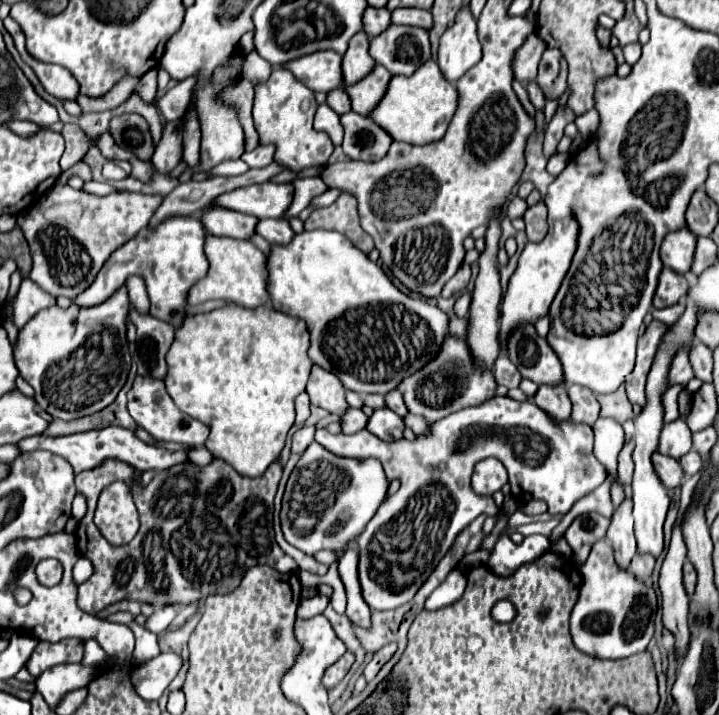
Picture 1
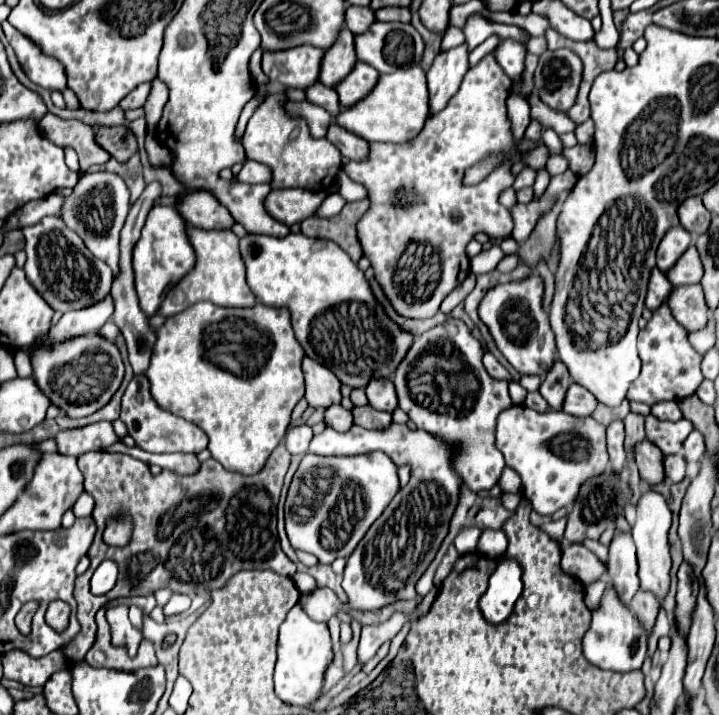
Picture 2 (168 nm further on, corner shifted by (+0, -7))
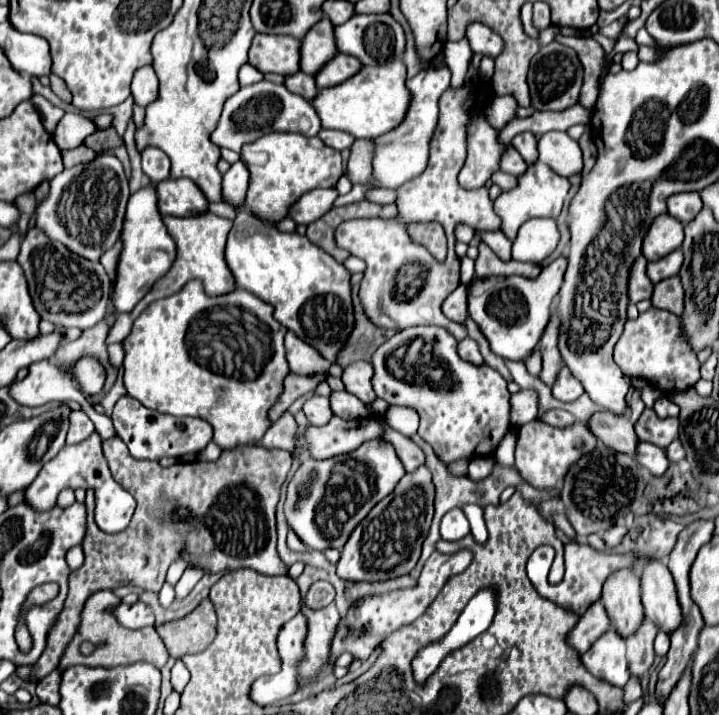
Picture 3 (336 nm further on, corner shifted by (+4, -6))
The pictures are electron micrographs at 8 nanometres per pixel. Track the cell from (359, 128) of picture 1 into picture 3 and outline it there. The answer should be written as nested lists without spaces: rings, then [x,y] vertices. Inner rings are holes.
[[[321,130],[319,138],[325,146],[331,146],[335,150],[345,150],[351,148],[351,144],[355,142],[355,138],[347,132],[339,132],[339,130]]]

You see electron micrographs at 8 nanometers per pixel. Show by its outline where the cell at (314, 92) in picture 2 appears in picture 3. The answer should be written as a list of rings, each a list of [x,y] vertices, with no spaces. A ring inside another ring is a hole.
[[[295,72],[291,76],[285,78],[285,86],[289,92],[295,92],[307,100],[313,100],[317,94],[317,86],[313,82],[313,76],[305,74],[305,72]]]

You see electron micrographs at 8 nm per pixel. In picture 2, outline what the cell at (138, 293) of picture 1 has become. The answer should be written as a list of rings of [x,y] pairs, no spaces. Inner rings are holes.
[[[99,171],[99,173],[89,173],[81,175],[79,183],[75,185],[73,193],[65,199],[65,205],[61,209],[61,217],[65,219],[67,227],[77,231],[85,245],[91,249],[91,253],[97,259],[105,259],[105,263],[111,267],[113,277],[119,275],[119,233],[125,223],[127,211],[129,211],[129,191],[123,179],[115,173]]]

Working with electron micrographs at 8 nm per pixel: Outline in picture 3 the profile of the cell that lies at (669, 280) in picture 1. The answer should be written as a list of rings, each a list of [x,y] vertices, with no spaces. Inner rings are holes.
[[[637,256],[629,270],[627,294],[629,294],[629,302],[633,302],[633,304],[637,304],[639,300],[651,298],[651,292],[653,292],[653,284],[647,280],[645,266],[647,266],[647,260],[643,256]]]

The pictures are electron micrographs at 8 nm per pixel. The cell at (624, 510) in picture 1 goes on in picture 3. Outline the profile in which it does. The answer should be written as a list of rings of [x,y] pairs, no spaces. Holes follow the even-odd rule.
[[[619,570],[603,586],[601,602],[611,626],[621,638],[633,636],[643,622],[641,588],[635,570]]]

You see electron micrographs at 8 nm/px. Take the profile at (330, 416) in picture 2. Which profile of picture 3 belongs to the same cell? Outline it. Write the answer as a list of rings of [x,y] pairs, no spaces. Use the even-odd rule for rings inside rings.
[[[313,394],[311,398],[305,400],[303,412],[311,426],[325,426],[325,422],[329,422],[329,418],[333,416],[333,412],[329,410],[329,400],[325,396],[317,396],[317,394]]]

